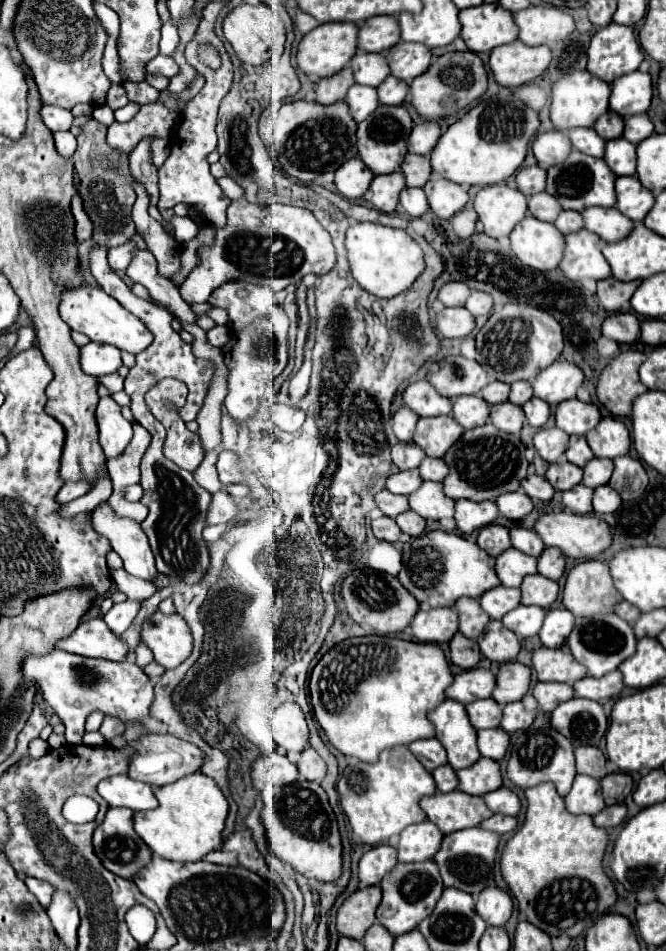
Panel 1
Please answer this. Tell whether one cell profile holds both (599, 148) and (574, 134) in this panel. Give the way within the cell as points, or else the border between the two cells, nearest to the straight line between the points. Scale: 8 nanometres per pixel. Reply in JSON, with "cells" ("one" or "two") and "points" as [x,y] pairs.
{"cells":"one","points":[[589,137]]}

